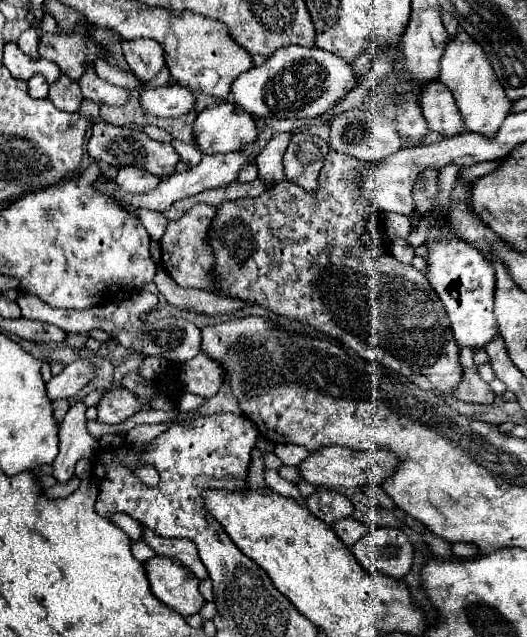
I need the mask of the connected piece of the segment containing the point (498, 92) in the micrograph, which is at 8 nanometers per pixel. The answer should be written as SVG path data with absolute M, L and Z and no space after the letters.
M457 32L453 38L449 38L445 54L441 58L439 78L453 92L453 98L457 102L467 130L493 136L505 120L505 116L509 114L511 100L505 96L503 86L497 82L497 76L493 74L493 68L485 58L485 52L481 50L481 46L477 46L477 42L471 40L471 34Z

